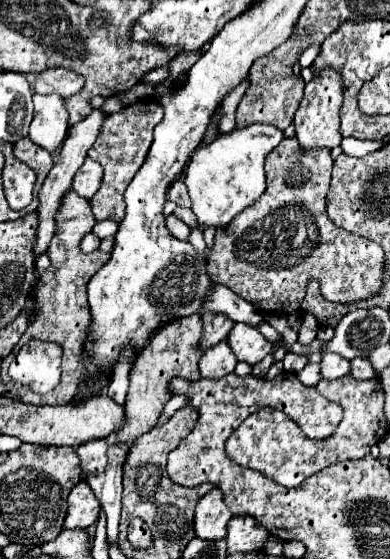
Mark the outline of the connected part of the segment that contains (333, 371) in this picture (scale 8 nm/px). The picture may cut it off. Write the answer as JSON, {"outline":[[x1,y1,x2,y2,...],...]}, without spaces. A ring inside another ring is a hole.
{"outline":[[328,352,322,357,320,369,322,379,333,380,344,376,344,374,350,374,352,364,350,364,350,360,342,358,340,354,330,354]]}

